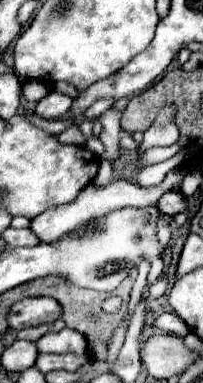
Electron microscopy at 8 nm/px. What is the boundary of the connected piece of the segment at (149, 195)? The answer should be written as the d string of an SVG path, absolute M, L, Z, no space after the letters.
M178 167L178 169L172 169L172 171L164 177L164 181L162 181L160 185L156 185L156 187L140 187L140 185L134 185L134 183L124 181L124 179L114 181L114 183L110 183L110 185L106 185L106 187L100 187L100 189L88 185L88 187L76 197L76 201L66 203L64 207L52 207L52 209L40 213L38 217L34 217L30 229L36 233L36 237L38 237L42 243L54 243L54 241L58 241L60 237L64 237L64 235L68 235L70 231L74 231L76 227L82 227L82 225L86 225L88 221L98 219L98 217L102 217L102 215L106 215L106 213L110 213L110 211L114 211L114 209L156 205L156 201L158 201L164 193L168 193L168 191L174 189L174 187L180 187L182 181L184 181L184 177L186 177L186 169L184 169L184 167Z

